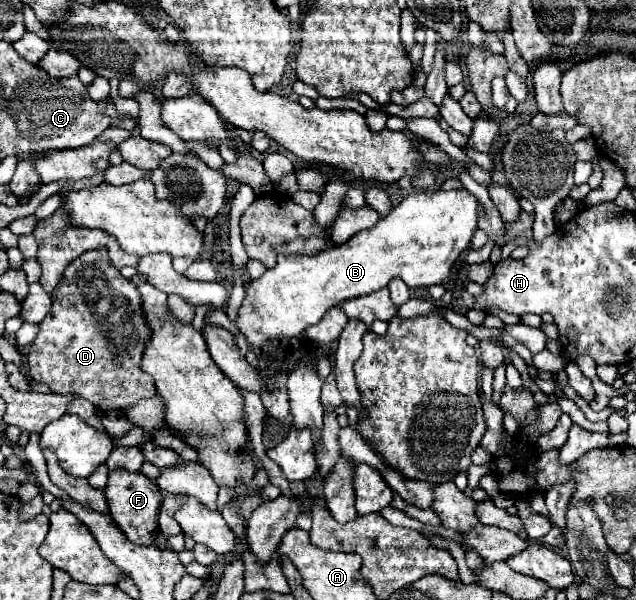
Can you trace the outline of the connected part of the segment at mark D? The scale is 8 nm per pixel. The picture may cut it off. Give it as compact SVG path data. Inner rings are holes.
M92 250L78 256L66 270L52 292L52 306L46 318L38 324L38 334L30 344L28 366L30 376L36 382L44 382L56 394L76 394L90 400L96 408L108 410L126 410L132 404L154 398L156 388L154 380L140 370L142 354L146 342L152 338L152 328L146 322L138 286L124 278L108 260L104 250Z

